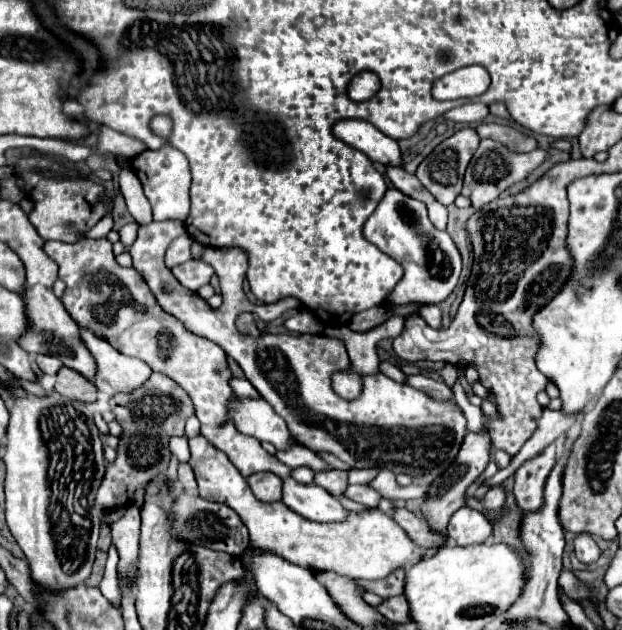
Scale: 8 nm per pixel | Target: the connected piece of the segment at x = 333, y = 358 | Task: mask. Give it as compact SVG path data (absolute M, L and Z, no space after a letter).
M179 220L141 226L137 240L129 248L133 268L145 278L165 312L179 318L191 332L213 340L243 368L245 378L287 422L297 444L303 444L313 452L331 452L353 468L377 466L387 468L393 474L409 474L415 484L431 484L451 464L467 434L467 420L455 400L435 400L421 390L387 378L385 374L363 378L363 392L351 402L335 396L331 390L331 374L347 368L345 344L331 336L261 334L255 338L237 332L235 314L239 312L282 315L289 309L299 308L301 303L294 297L268 305L247 302L243 290L247 254L239 248L205 248L201 260L213 266L225 296L221 308L211 308L197 292L187 290L163 262L167 246L181 234L185 234L185 226Z

